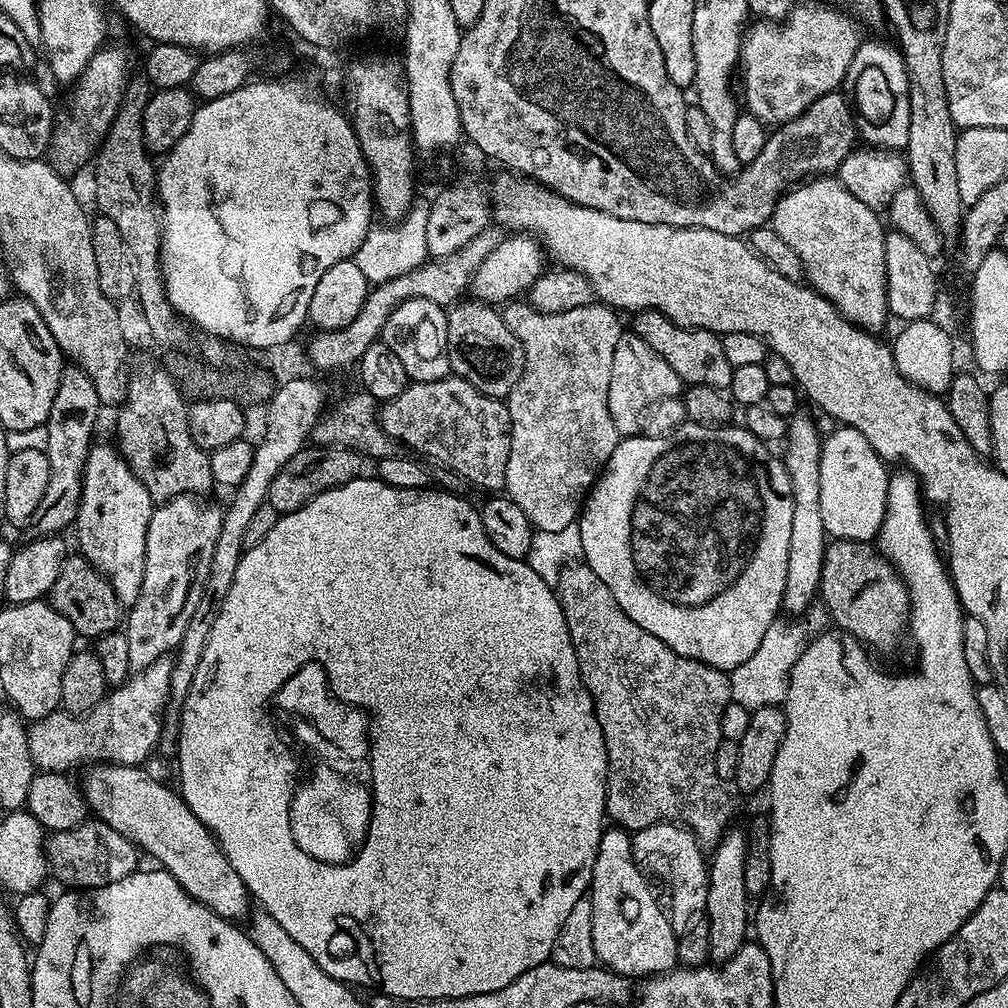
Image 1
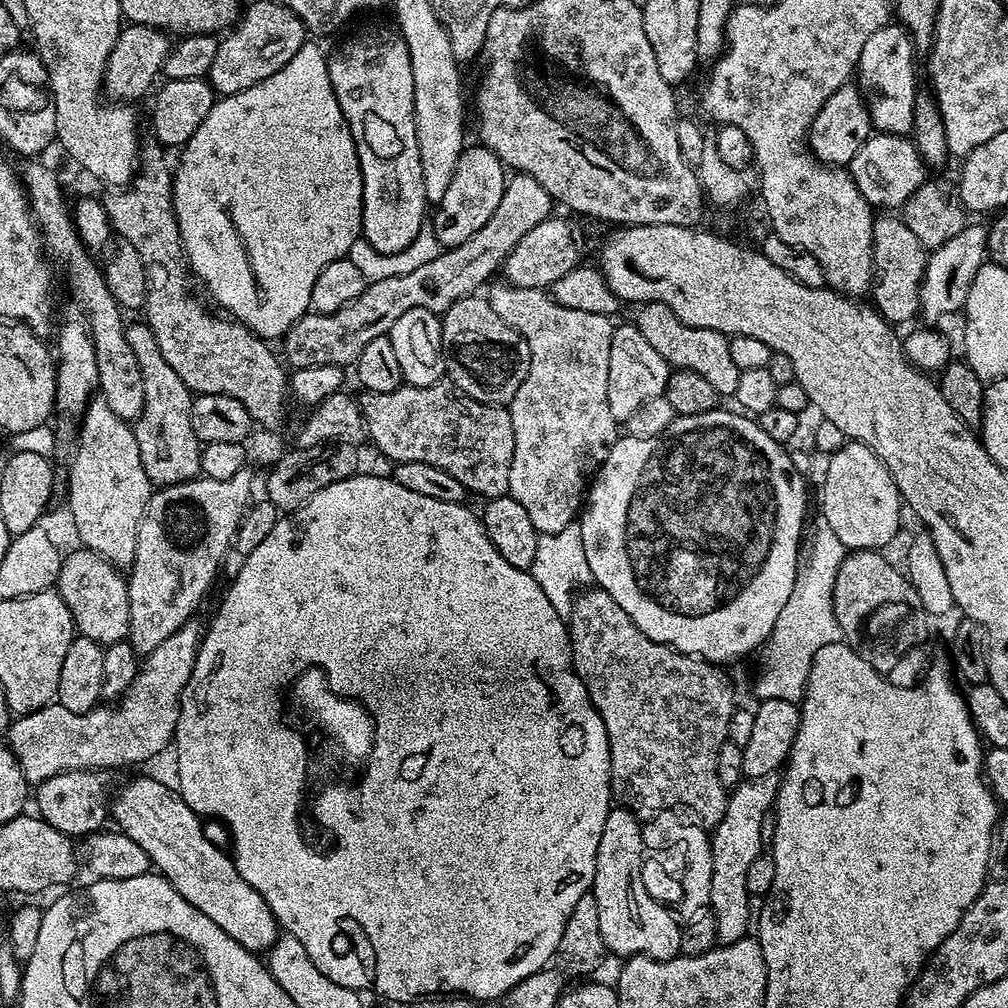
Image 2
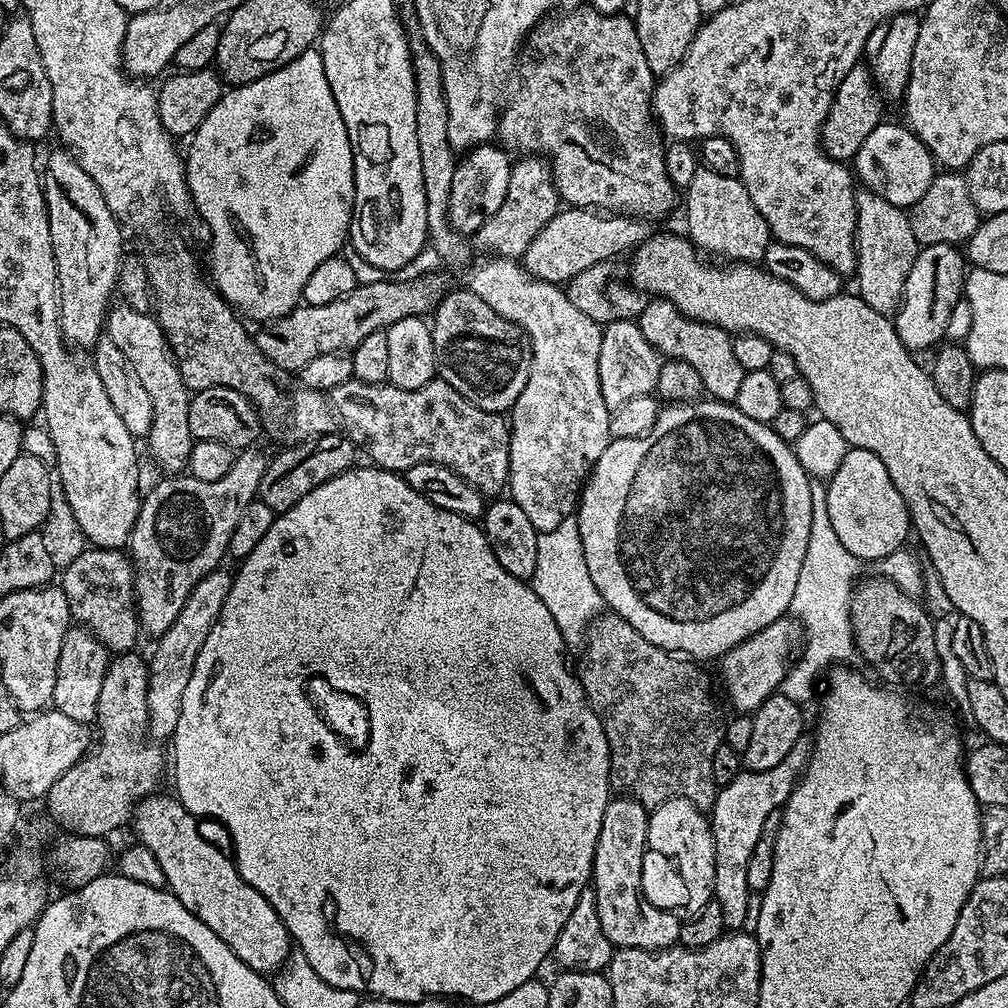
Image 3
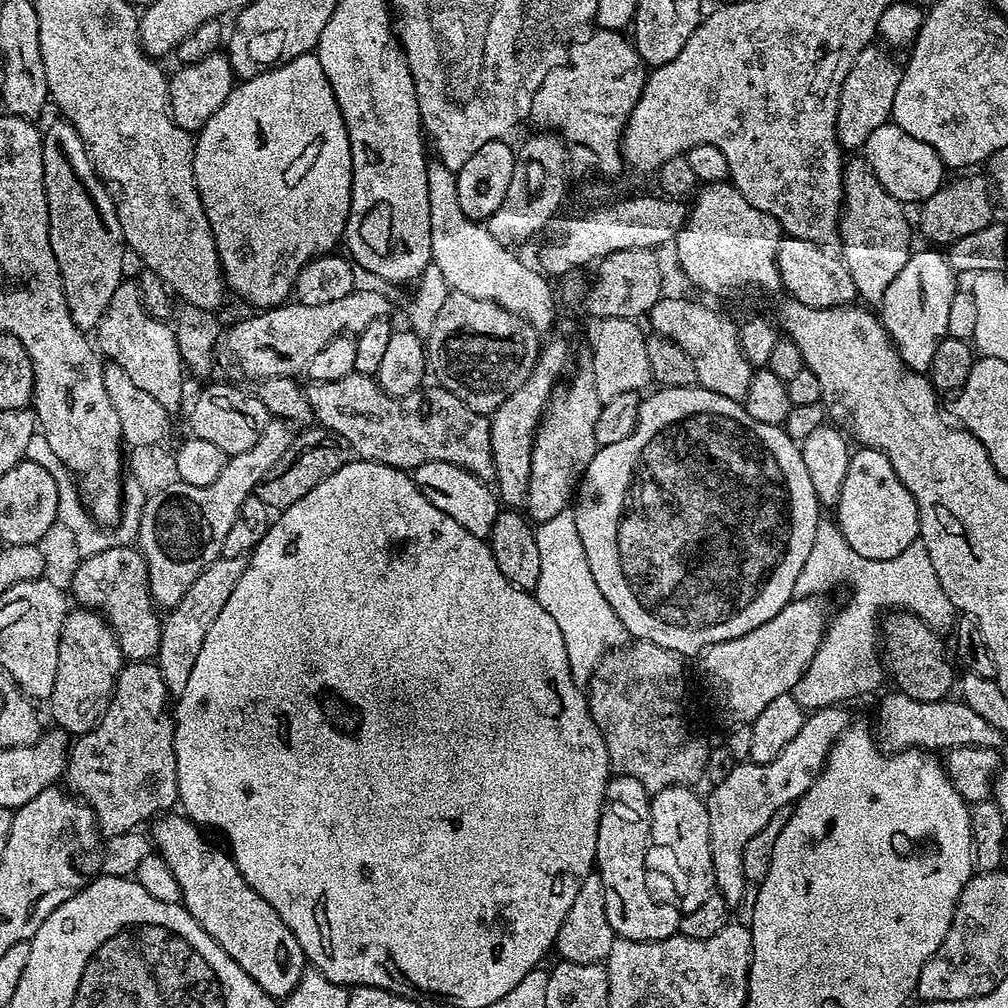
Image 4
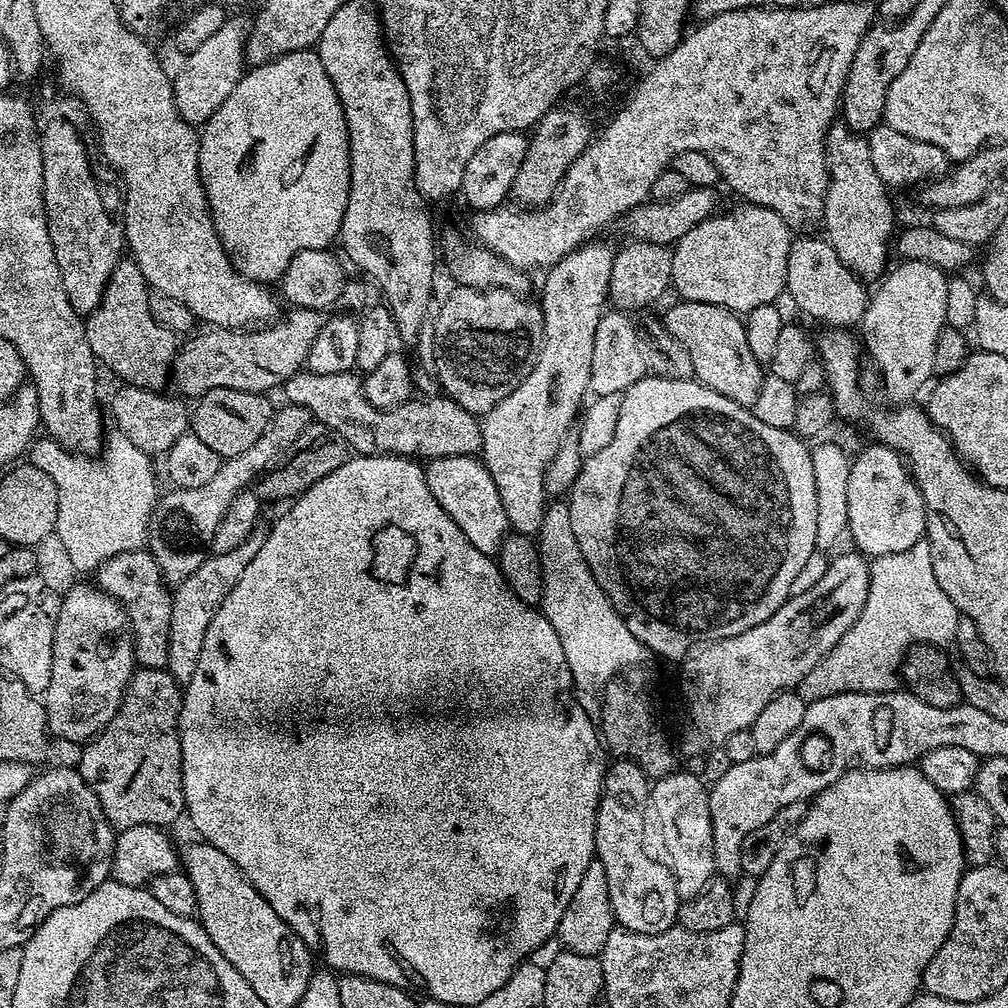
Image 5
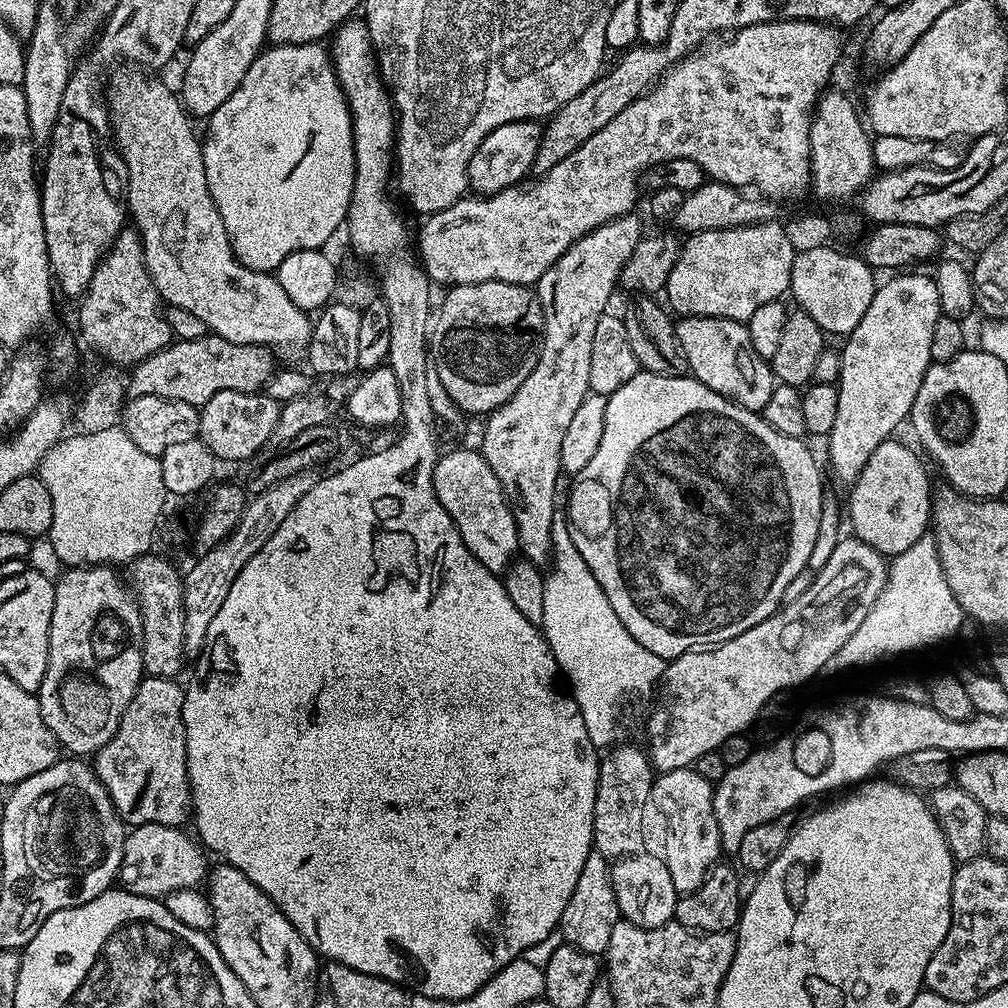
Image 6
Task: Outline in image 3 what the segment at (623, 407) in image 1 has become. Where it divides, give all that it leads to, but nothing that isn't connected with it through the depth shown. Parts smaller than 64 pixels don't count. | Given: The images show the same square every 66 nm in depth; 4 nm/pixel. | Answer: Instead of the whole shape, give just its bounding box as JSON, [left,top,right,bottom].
[598,320,662,410]

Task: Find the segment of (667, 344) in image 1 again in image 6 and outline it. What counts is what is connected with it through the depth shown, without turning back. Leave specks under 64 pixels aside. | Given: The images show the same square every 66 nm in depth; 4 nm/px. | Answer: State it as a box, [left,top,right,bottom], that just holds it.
[675,316,778,414]

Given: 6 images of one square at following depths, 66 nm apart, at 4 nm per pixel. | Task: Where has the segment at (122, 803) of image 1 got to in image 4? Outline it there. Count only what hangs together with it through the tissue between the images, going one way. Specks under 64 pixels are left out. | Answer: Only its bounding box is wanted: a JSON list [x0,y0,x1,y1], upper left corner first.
[150,814,306,998]

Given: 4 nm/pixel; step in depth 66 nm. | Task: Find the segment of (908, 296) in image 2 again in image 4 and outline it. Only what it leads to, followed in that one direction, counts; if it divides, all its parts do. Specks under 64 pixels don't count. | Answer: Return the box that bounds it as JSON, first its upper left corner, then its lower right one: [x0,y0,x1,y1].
[838,159,914,305]

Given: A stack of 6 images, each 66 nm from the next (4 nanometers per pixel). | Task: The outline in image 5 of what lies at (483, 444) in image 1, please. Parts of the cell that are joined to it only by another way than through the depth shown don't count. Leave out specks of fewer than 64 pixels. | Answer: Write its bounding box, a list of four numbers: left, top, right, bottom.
[282,370,482,461]

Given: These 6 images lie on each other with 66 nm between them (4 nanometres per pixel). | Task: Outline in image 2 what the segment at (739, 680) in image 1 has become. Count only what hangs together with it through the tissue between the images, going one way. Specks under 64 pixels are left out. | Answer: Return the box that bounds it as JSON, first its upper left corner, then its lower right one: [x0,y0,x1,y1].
[754,513,847,703]

